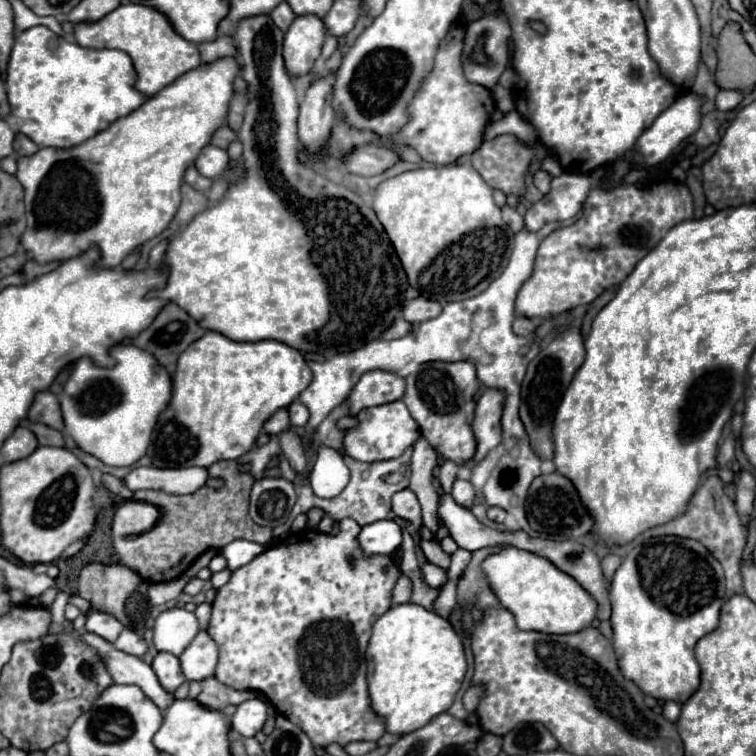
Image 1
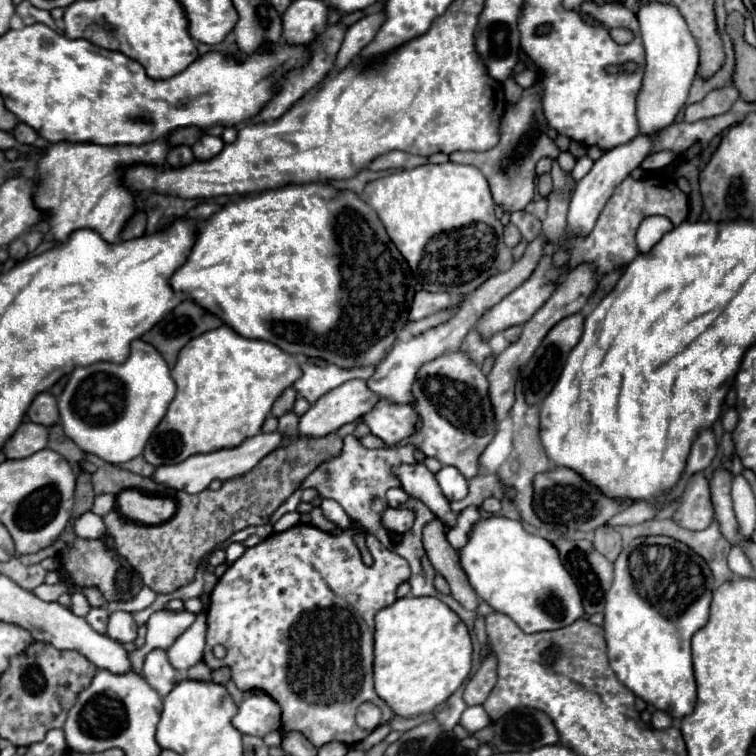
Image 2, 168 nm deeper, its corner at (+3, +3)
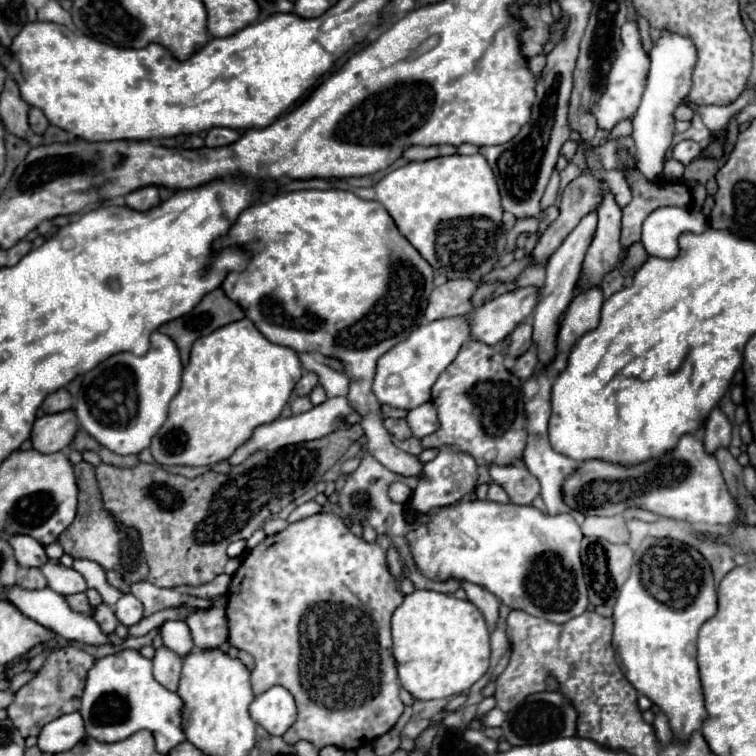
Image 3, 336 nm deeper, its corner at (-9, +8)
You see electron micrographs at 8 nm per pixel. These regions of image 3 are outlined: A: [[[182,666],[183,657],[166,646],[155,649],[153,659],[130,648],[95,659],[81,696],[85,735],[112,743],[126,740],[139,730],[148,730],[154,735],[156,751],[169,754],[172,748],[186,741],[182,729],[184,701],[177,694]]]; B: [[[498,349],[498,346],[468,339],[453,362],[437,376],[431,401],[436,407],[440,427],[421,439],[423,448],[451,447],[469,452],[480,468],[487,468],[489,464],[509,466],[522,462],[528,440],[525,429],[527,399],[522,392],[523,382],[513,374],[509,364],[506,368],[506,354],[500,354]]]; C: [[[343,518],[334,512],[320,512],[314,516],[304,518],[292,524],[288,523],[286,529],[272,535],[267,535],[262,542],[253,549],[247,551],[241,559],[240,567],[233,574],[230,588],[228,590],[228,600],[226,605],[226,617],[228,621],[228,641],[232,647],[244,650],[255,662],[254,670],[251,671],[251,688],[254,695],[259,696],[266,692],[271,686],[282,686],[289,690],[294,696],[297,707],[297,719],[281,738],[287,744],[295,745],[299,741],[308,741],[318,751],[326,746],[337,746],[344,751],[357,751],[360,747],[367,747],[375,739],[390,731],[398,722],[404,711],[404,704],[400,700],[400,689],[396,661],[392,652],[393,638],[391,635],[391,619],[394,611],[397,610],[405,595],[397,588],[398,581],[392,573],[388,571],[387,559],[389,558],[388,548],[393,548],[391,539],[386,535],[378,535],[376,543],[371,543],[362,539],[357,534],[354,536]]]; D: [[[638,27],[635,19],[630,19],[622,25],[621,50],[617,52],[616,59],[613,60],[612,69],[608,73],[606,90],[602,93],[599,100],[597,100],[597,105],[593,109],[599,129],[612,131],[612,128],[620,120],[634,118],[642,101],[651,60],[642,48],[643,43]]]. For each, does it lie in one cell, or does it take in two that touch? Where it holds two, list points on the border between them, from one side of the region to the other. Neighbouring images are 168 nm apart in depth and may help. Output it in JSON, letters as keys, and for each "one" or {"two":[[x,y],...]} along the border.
{"A":{"two":[[153,659],[153,676],[167,689],[176,692]]},"B":"one","C":"one","D":"one"}

